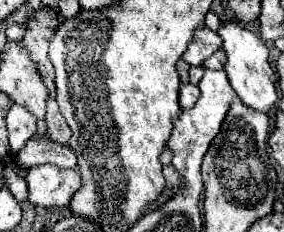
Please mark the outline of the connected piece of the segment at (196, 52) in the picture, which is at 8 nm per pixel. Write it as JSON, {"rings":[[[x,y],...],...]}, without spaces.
{"rings":[[[198,28],[194,32],[194,38],[192,38],[192,44],[188,46],[188,50],[184,52],[184,60],[190,64],[190,66],[200,66],[206,58],[210,58],[218,48],[222,46],[222,38],[212,32],[210,28]]]}

